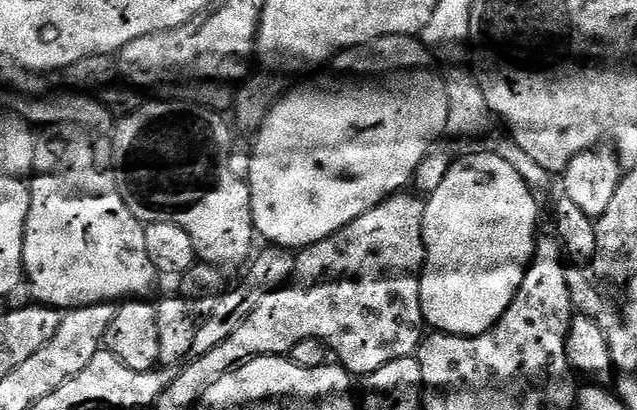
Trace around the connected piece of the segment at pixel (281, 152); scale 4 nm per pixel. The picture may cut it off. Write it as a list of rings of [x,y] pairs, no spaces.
[[[382,34],[339,52],[329,65],[330,76],[307,88],[287,91],[267,112],[256,132],[258,141],[252,144],[248,179],[254,227],[261,239],[280,248],[307,248],[336,234],[413,181],[422,159],[446,132],[448,98],[443,77],[430,65],[431,53],[412,37]]]

